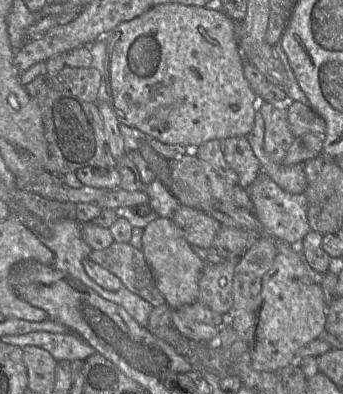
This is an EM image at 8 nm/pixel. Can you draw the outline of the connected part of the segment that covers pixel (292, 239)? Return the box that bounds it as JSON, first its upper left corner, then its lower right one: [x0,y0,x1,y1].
[246,170,311,246]

